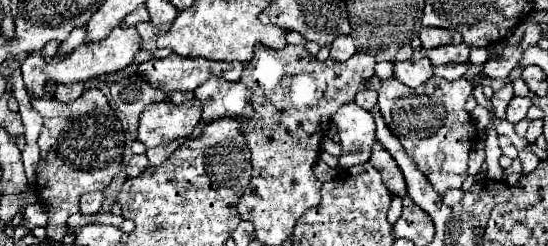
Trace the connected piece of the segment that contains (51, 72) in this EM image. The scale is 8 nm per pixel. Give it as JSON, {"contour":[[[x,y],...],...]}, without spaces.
{"contour":[[[115,27],[111,31],[111,35],[99,43],[83,43],[79,47],[75,47],[69,55],[59,55],[55,53],[51,57],[51,61],[45,61],[45,57],[41,53],[29,53],[29,57],[21,63],[21,71],[23,71],[23,81],[29,93],[41,95],[41,89],[47,81],[57,81],[63,85],[71,85],[77,81],[87,81],[91,77],[99,77],[99,75],[111,75],[113,71],[121,71],[127,65],[133,63],[133,55],[139,51],[141,45],[141,37],[137,33],[135,27]]]}

